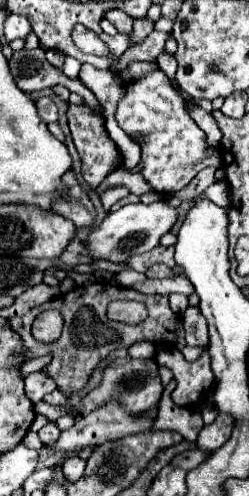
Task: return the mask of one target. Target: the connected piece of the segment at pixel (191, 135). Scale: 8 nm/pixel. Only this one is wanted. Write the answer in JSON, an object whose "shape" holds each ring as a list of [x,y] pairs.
{"shape":[[[162,70],[150,72],[130,86],[130,90],[118,102],[116,120],[132,140],[138,140],[140,136],[144,136],[144,140],[138,142],[142,148],[140,168],[144,178],[154,186],[156,192],[164,192],[164,194],[178,192],[202,168],[222,166],[220,154],[206,156],[206,146],[208,146],[206,134],[188,116],[182,96],[172,88],[168,76]]]}

